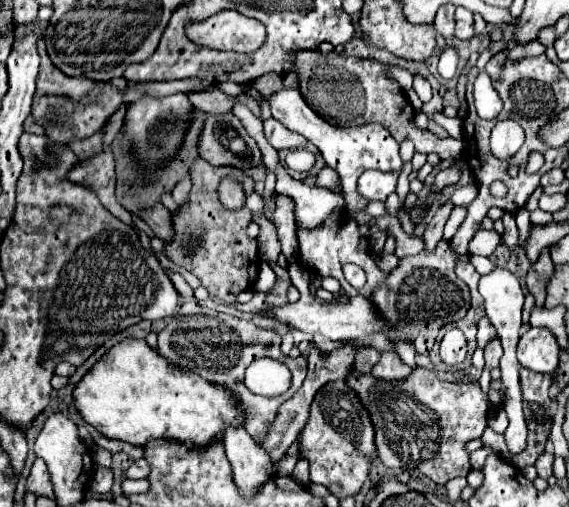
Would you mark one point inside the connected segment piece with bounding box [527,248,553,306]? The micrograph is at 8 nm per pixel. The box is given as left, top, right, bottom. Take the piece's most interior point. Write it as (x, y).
(540, 272)

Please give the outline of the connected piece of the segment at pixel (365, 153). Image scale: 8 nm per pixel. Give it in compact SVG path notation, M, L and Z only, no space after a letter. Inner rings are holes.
M281 90L281 92L277 92L269 98L269 104L271 104L271 112L273 112L275 120L279 120L287 130L305 136L311 144L315 144L321 150L327 166L337 170L337 174L341 176L343 198L345 198L347 210L357 214L359 224L369 222L371 218L363 212L367 202L357 194L357 178L367 168L381 168L381 170L393 170L393 172L401 170L399 144L387 132L387 128L383 128L381 124L361 124L361 126L355 126L355 128L339 128L339 126L327 124L327 120L317 116L307 106L307 102L303 100L299 90Z

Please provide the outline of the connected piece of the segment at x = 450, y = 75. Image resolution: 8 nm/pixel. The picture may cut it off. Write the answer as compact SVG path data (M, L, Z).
M447 48L443 52L443 58L439 60L439 74L443 80L453 80L457 76L457 50Z

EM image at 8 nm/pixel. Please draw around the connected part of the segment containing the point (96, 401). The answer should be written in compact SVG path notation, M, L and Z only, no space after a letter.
M127 338L113 346L77 384L75 406L79 408L85 422L89 422L97 432L107 438L123 440L133 446L145 448L151 440L179 440L185 442L187 448L205 448L213 442L223 440L223 432L227 426L243 426L245 412L239 410L239 402L227 392L227 388L219 384L211 384L197 374L187 374L181 368L173 366L167 358L159 356L155 350L147 346L145 340Z

